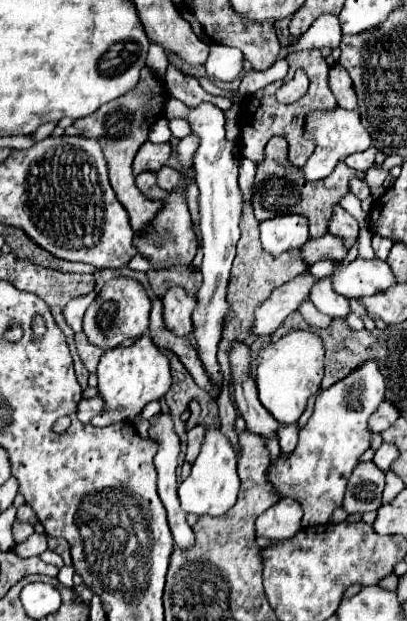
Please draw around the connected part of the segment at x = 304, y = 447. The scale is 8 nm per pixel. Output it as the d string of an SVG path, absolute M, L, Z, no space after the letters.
M374 360L366 362L328 390L320 390L320 394L316 396L314 412L308 424L300 430L296 450L288 458L278 458L278 462L270 466L268 480L274 484L276 492L282 498L290 496L300 500L304 508L304 528L328 524L330 514L338 506L342 506L348 478L358 464L358 458L370 448L372 434L366 426L368 416L380 406L380 402L384 400L384 392L386 380Z

